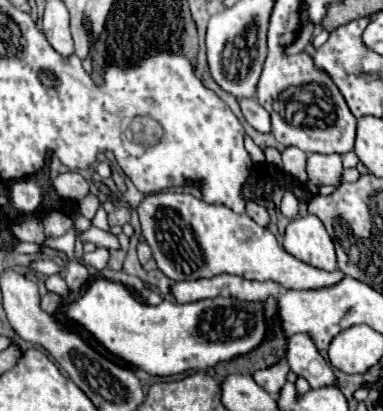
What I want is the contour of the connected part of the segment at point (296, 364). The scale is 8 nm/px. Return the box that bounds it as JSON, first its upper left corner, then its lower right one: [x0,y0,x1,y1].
[286,334,338,388]

